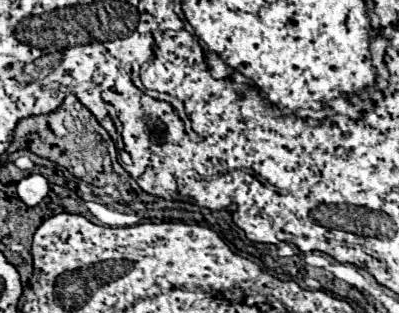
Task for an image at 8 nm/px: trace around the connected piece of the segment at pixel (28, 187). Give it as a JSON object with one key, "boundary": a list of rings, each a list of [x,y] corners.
{"boundary":[[[28,175],[18,183],[18,197],[28,207],[36,207],[46,195],[48,195],[48,181],[42,175]]]}

